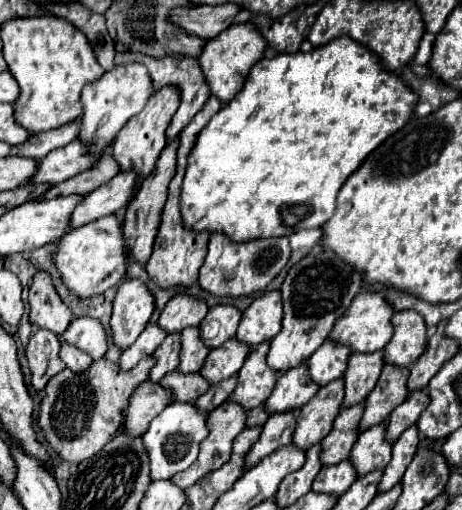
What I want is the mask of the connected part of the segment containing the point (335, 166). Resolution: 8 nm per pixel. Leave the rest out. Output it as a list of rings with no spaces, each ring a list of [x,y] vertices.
[[[339,37],[309,53],[279,53],[261,59],[243,89],[199,133],[189,155],[181,191],[181,213],[195,231],[223,231],[233,241],[283,237],[323,225],[335,215],[339,187],[365,157],[399,131],[413,115],[419,95],[393,71],[387,71],[367,47]]]

